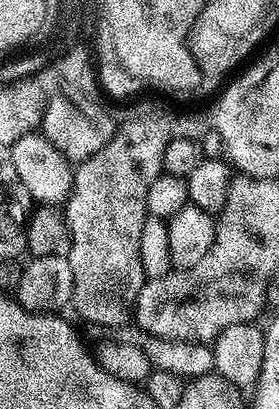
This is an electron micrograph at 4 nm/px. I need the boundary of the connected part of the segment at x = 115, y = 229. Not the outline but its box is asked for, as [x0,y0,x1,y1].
[63,113,211,329]

